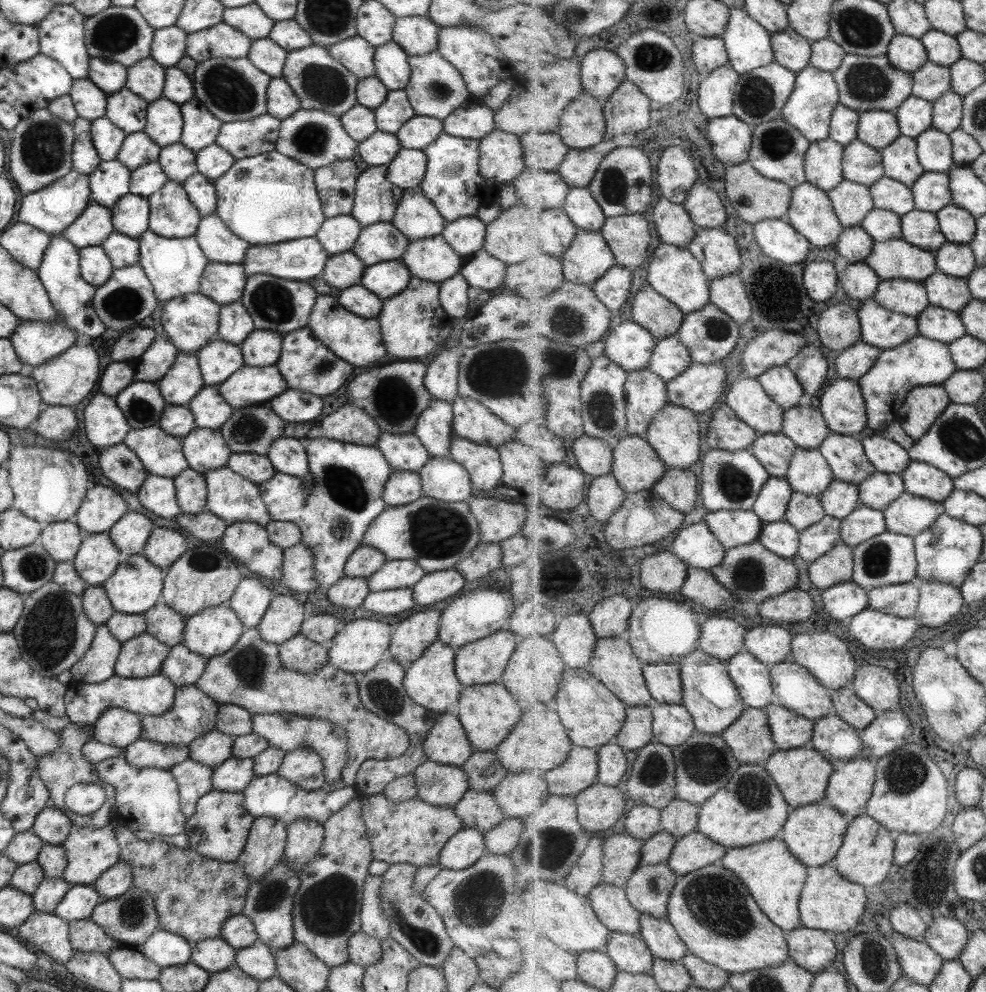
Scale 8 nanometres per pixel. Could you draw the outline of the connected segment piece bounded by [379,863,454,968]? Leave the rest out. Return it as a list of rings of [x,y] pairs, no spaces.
[[[409,863],[390,864],[380,876],[382,878],[380,894],[380,910],[389,921],[390,937],[402,946],[421,965],[439,968],[440,964],[454,947],[444,929],[441,917],[429,906],[419,894],[414,894],[410,887],[414,881],[416,867]]]

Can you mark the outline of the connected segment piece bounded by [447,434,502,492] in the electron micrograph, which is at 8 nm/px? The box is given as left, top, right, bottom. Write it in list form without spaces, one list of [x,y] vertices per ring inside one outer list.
[[[455,434],[451,437],[447,457],[463,466],[473,491],[491,490],[498,484],[502,468],[498,452],[491,446],[475,444]]]

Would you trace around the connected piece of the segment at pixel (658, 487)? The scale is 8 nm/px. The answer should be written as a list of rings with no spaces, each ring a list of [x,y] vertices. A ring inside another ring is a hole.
[[[669,468],[665,476],[651,489],[675,510],[689,514],[701,497],[699,478],[687,468]]]

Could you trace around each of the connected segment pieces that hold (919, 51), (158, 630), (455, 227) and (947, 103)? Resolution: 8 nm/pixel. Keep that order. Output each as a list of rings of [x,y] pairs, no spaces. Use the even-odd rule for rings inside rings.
[[[896,34],[888,50],[888,58],[898,70],[914,74],[929,62],[929,52],[920,39]]]
[[[162,602],[153,605],[142,615],[145,619],[145,633],[169,648],[182,643],[185,617],[177,614]]]
[[[475,216],[445,223],[440,235],[457,256],[473,256],[482,248],[486,226]]]
[[[949,90],[933,102],[933,128],[947,134],[955,132],[964,118],[964,97]]]

